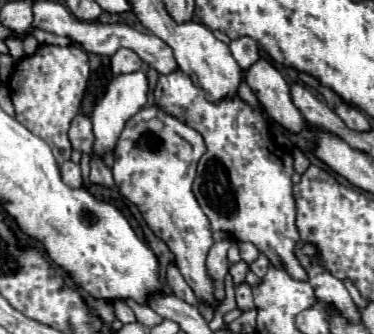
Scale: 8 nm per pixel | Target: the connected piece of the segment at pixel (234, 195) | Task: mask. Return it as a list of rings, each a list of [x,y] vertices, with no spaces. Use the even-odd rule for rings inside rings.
[[[182,70],[160,74],[154,98],[162,110],[194,126],[204,136],[206,154],[198,162],[194,194],[212,230],[228,232],[238,242],[252,242],[274,266],[286,266],[284,270],[290,270],[294,278],[306,280],[306,272],[294,256],[294,246],[300,238],[292,194],[294,160],[290,154],[276,154],[264,116],[240,96],[226,96],[220,102],[206,100],[204,92]]]

